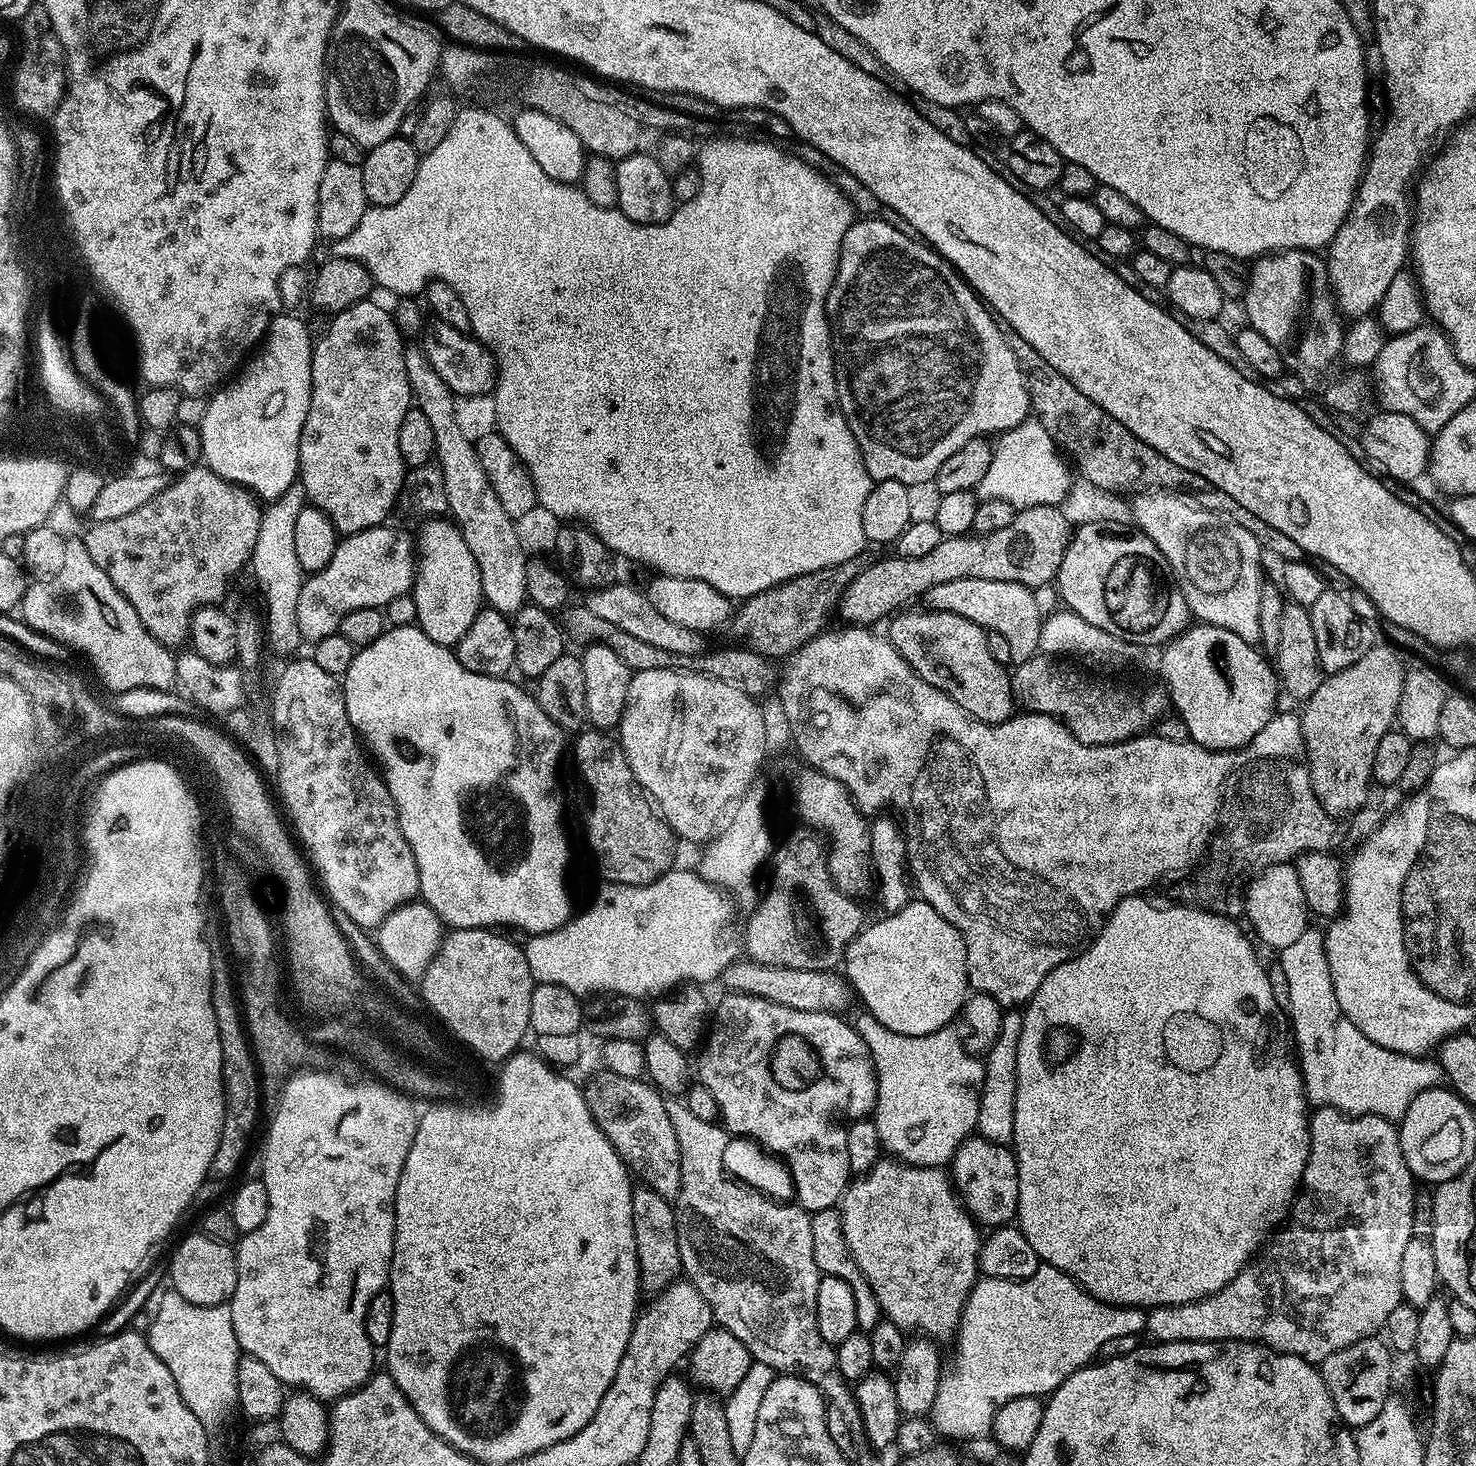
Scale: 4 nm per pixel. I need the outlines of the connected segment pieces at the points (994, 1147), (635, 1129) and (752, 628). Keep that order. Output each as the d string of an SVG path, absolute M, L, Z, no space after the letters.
M969 1138L952 1157L950 1175L965 1202L965 1207L981 1225L1003 1226L1015 1217L1018 1166L1016 1153L1011 1147L983 1138Z
M611 1074L604 1078L583 1089L597 1126L604 1131L621 1160L640 1167L647 1187L662 1194L662 1198L675 1201L680 1192L680 1143L674 1138L674 1126L670 1126L670 1118L666 1116L665 1099L643 1079L631 1080Z
M859 559L848 560L833 568L799 575L770 590L749 596L733 611L726 624L726 631L733 638L731 641L769 660L791 657L801 646L820 634L830 610L837 607L841 594L859 574L861 567Z

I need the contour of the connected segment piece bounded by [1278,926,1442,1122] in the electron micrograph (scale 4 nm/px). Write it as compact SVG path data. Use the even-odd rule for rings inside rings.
M1308 926L1302 936L1298 938L1298 942L1294 942L1292 946L1288 946L1278 952L1278 958L1280 958L1280 972L1284 975L1285 986L1288 987L1288 1004L1286 1000L1286 1012L1290 1017L1290 1032L1294 1037L1294 1048L1298 1053L1300 1076L1304 1080L1304 1095L1311 1103L1313 1100L1313 1105L1322 1108L1336 1108L1339 1112L1350 1116L1381 1116L1387 1120L1399 1122L1403 1120L1406 1110L1410 1106L1410 1102L1418 1093L1425 1092L1427 1088L1435 1088L1441 1083L1442 1073L1440 1065L1432 1058L1407 1056L1401 1052L1395 1052L1394 1050L1388 1050L1382 1046L1378 1046L1378 1042L1370 1042L1370 1038L1366 1038L1366 1034L1362 1034L1362 1030L1358 1030L1354 1026L1354 1022L1350 1022L1350 1018L1346 1018L1346 1014L1338 1006L1338 998L1334 994L1334 982L1330 976L1330 966L1328 965L1327 950L1325 948L1325 937L1325 933L1321 931L1321 929L1319 932L1314 926Z

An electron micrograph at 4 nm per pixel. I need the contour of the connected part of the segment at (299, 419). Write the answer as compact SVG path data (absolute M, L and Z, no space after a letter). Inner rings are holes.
M284 315L273 316L258 351L247 361L248 369L246 364L243 371L231 383L221 387L211 397L212 401L210 399L207 401L204 417L198 425L202 460L207 468L227 480L229 484L251 490L261 501L264 499L264 502L276 501L297 483L300 471L300 435L306 422L306 414L310 410L312 397L314 336L308 333L307 326L298 317Z

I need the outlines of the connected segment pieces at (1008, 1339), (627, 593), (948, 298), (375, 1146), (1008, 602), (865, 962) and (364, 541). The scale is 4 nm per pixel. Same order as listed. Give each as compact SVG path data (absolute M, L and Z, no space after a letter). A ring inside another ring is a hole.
M1041 1263L1032 1277L1025 1280L977 1279L955 1337L956 1373L941 1379L940 1389L934 1398L930 1419L941 1437L953 1436L962 1440L966 1436L987 1437L992 1430L996 1411L1012 1399L1023 1396L1047 1397L1055 1388L1062 1386L1070 1374L1086 1368L1097 1359L1098 1353L1110 1338L1122 1338L1126 1334L1140 1336L1147 1329L1148 1312L1142 1308L1122 1308L1096 1300L1085 1292L1075 1280L1062 1270Z
M613 582L599 590L587 593L586 607L590 614L603 618L606 622L618 626L618 630L626 630L626 634L647 642L649 646L658 646L658 650L670 650L674 654L701 655L705 651L705 637L699 632L675 625L655 610L640 588L631 588L628 584Z
M857 219L849 226L842 238L836 277L824 303L824 312L828 316L828 330L832 333L832 357L834 358L832 374L836 378L836 393L840 409L850 426L850 434L854 434L858 442L862 462L872 481L893 480L909 486L917 486L916 484L924 484L927 480L928 483L935 481L938 466L942 466L942 462L946 462L950 454L962 450L966 442L991 437L991 432L993 434L1009 432L1029 419L1032 394L1028 391L1028 378L1022 367L1022 361L1012 349L1009 337L1007 335L1004 337L1005 329L998 323L997 317L993 315L988 305L968 285L967 280L935 248L921 242L903 227L895 228L884 220L876 219Z
M302 1076L299 1080L293 1080L287 1095L284 1096L283 1107L280 1108L279 1116L276 1118L275 1128L272 1128L271 1140L262 1148L263 1182L268 1199L266 1222L262 1222L258 1230L243 1233L234 1248L238 1282L234 1286L230 1307L234 1334L236 1341L240 1343L241 1353L258 1358L258 1362L264 1363L273 1372L274 1378L281 1380L285 1386L306 1391L325 1402L335 1402L340 1397L347 1396L349 1392L356 1391L374 1372L374 1367L372 1368L374 1349L370 1338L366 1338L364 1319L372 1299L385 1291L388 1284L388 1271L392 1268L392 1251L396 1237L396 1206L393 1201L398 1190L398 1178L406 1162L406 1154L414 1142L418 1119L418 1108L404 1103L400 1096L396 1096L399 1090L400 1088L396 1086L380 1088L373 1084L344 1084L340 1080L332 1080L331 1076Z
M958 578L954 582L938 582L938 586L928 591L926 603L929 609L964 616L967 620L974 621L980 628L998 633L1006 649L1006 656L1008 652L1009 658L1012 659L1011 663L1017 665L1026 662L1040 652L1042 611L1040 612L1040 604L1036 601L1036 596L1037 593L1033 589L1018 582L998 582L986 578Z
M919 898L910 900L899 912L883 918L862 928L844 952L842 966L846 968L851 989L853 986L860 996L865 1011L892 1033L920 1037L947 1027L954 1022L954 1016L961 1013L970 994L965 940L961 932Z
M381 526L345 535L337 543L334 558L322 570L303 581L298 595L298 625L303 639L315 642L339 629L342 618L363 608L387 609L394 598L411 593L416 583L417 553L414 540L396 528Z

